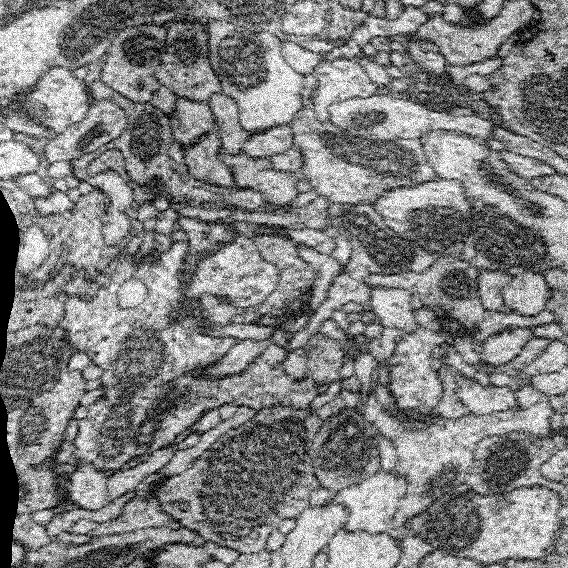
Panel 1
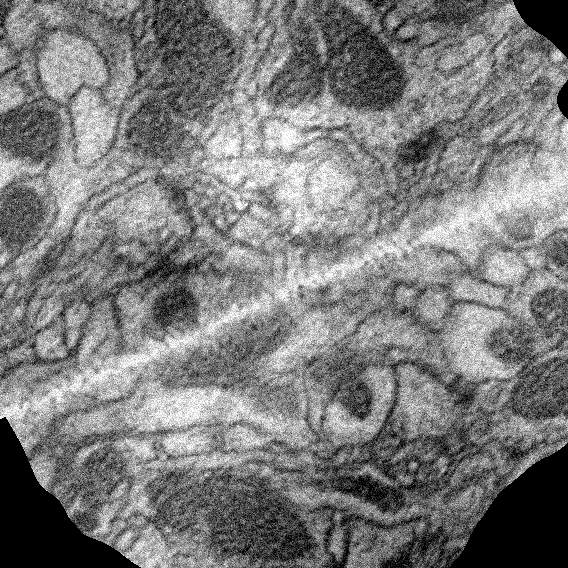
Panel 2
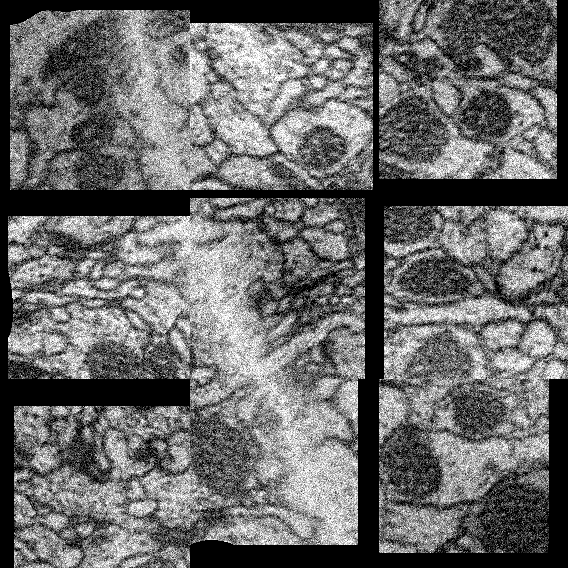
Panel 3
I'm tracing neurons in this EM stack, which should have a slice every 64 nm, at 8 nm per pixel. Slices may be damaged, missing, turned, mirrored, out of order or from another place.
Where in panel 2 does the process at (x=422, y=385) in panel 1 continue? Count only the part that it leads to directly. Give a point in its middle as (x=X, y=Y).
(x=153, y=209)

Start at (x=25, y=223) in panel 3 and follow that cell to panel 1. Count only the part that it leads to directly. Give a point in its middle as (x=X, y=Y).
(x=6, y=161)

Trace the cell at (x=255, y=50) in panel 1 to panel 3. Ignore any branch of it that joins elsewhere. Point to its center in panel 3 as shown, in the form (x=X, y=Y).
(x=189, y=63)

